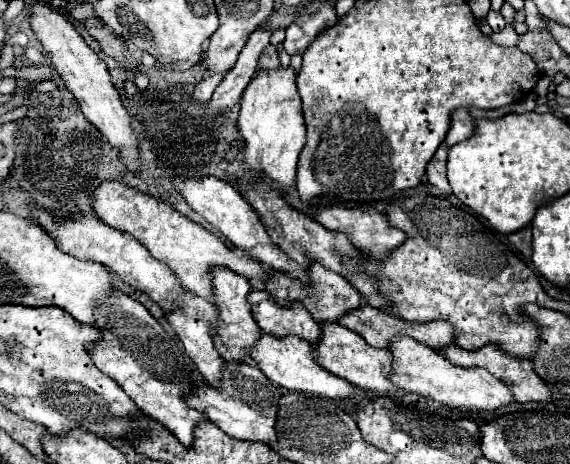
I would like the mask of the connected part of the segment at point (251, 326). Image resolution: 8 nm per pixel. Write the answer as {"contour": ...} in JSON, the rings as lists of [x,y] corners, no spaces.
{"contour":[[[212,266],[210,274],[212,274],[212,288],[214,288],[214,304],[220,312],[218,322],[214,322],[210,328],[214,346],[224,360],[240,360],[240,362],[248,360],[248,352],[260,336],[260,328],[258,328],[256,320],[252,318],[252,310],[246,300],[248,292],[252,290],[250,282],[244,276],[236,274],[224,266]]]}

